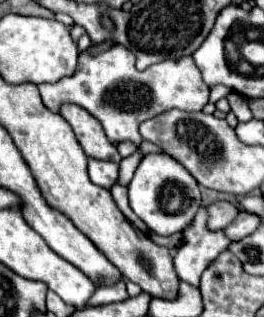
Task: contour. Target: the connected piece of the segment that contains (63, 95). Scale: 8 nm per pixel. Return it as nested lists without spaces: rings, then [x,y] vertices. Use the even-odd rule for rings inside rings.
[[[119,45],[99,53],[97,57],[81,55],[75,75],[63,77],[57,83],[41,83],[39,91],[43,103],[53,113],[59,113],[63,103],[75,103],[87,109],[101,121],[107,137],[115,145],[121,141],[133,141],[139,145],[143,141],[139,125],[145,119],[151,119],[167,109],[201,111],[209,101],[209,87],[203,83],[191,55],[185,55],[183,59],[163,59],[145,71],[137,71],[135,55]]]

